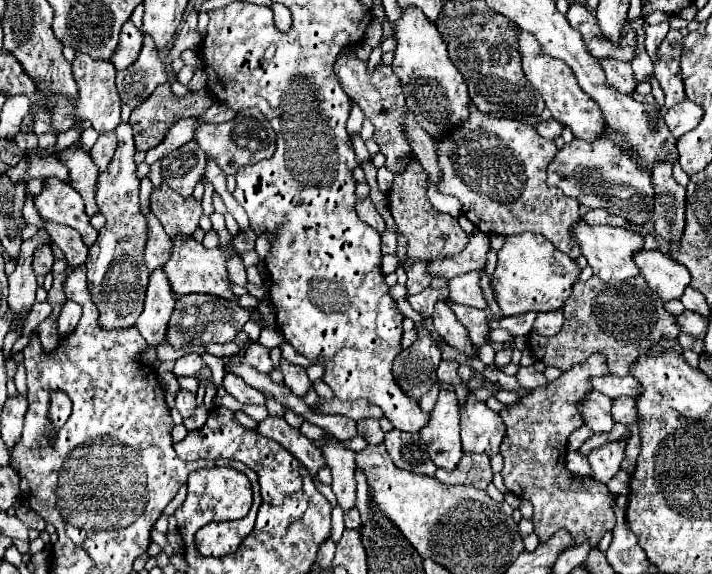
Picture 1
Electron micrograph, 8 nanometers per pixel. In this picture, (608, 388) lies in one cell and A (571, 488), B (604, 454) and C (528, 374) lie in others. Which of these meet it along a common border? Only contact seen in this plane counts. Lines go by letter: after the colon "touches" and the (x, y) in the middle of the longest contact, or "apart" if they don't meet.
A: touches (593, 376)
B: apart
C: apart

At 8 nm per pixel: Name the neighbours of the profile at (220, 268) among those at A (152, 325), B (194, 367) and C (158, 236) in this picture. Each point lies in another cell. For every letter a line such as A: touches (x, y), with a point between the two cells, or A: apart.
A: touches (167, 280)
B: apart
C: touches (169, 251)

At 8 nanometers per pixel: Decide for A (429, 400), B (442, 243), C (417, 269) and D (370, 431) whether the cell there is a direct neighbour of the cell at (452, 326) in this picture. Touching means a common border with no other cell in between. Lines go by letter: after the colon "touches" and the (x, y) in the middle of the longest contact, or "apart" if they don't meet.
A: apart
B: apart
C: apart
D: apart

